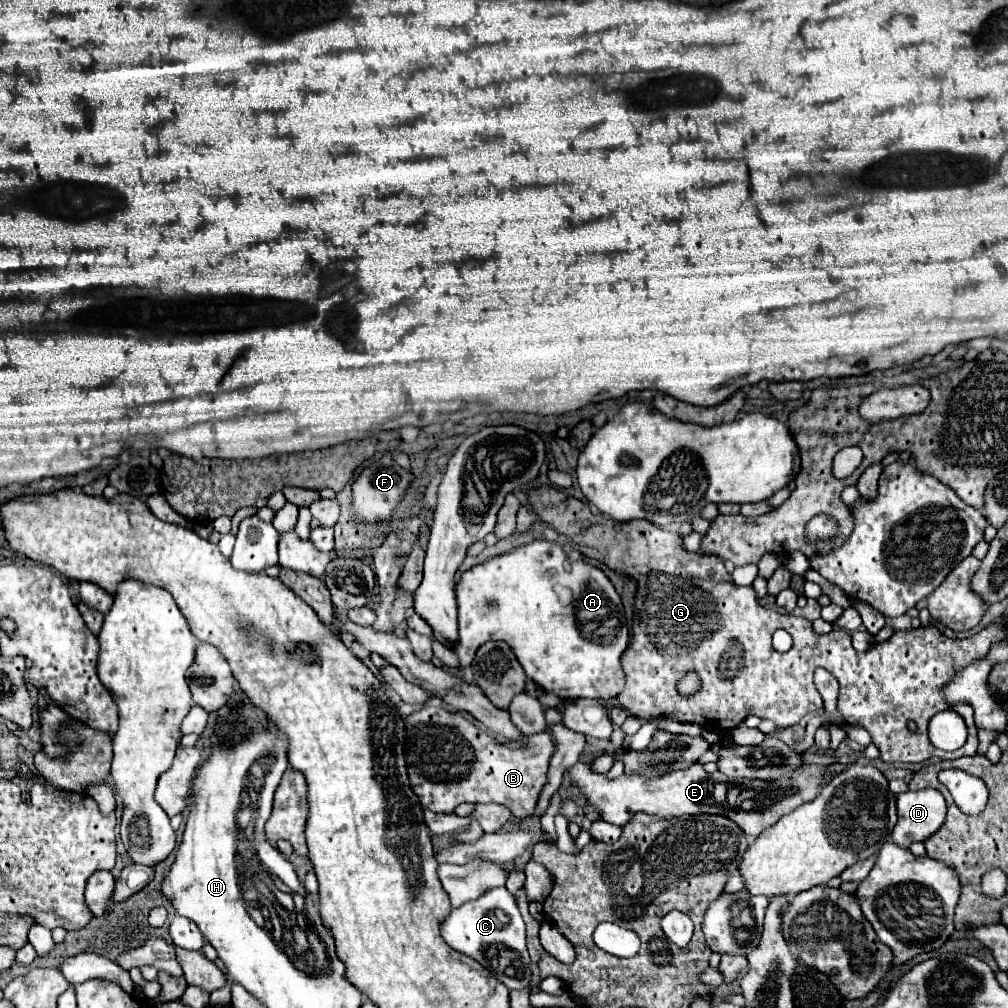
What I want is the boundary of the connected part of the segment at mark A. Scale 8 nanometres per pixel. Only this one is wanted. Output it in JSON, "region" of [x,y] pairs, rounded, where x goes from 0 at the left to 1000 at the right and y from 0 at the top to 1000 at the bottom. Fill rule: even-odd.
{"region":[[[532,536],[524,542],[516,542],[506,550],[488,554],[460,567],[452,589],[454,589],[456,633],[450,647],[454,649],[458,663],[466,661],[472,645],[480,637],[498,635],[510,645],[522,671],[528,673],[538,685],[554,688],[558,694],[569,692],[605,694],[617,687],[619,667],[615,663],[615,649],[621,645],[625,629],[615,591],[597,565],[579,560],[577,556],[565,558],[556,542],[550,542],[542,536]],[[554,581],[567,585],[567,599],[560,601],[556,597],[556,591],[552,587]]]}

